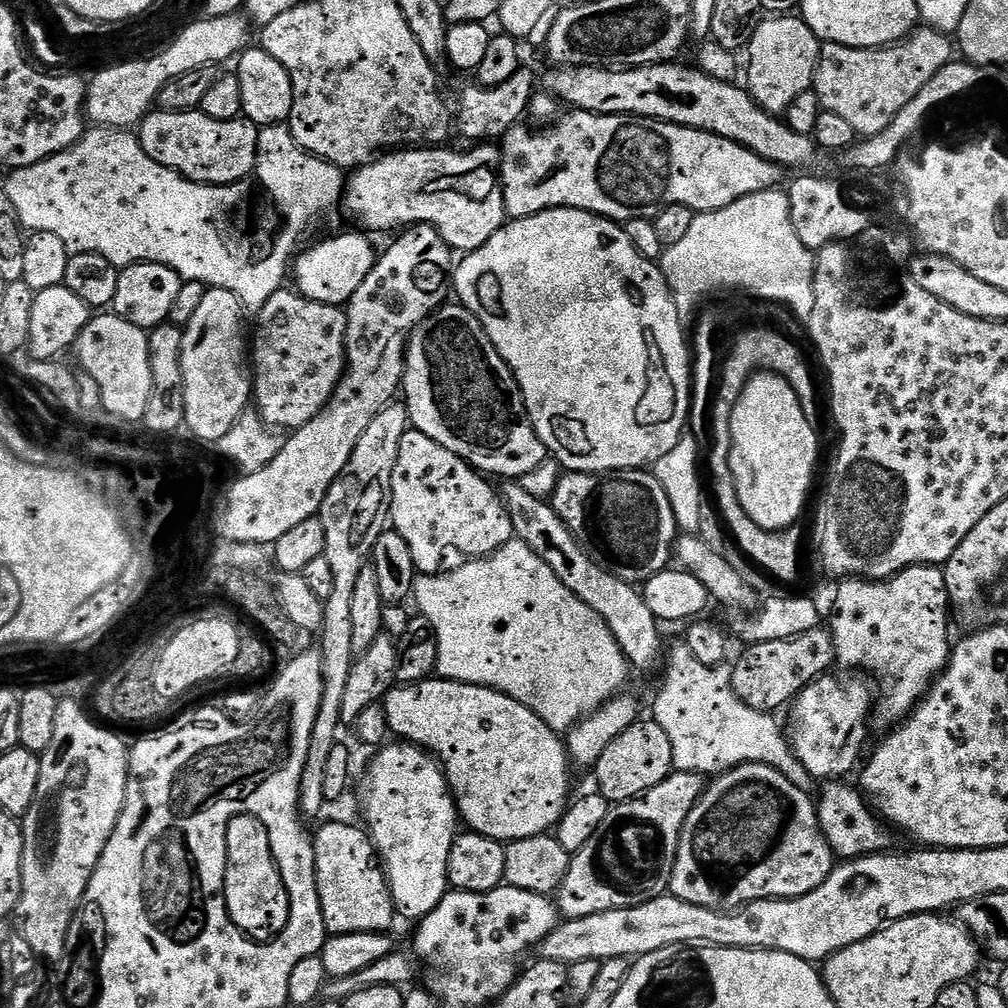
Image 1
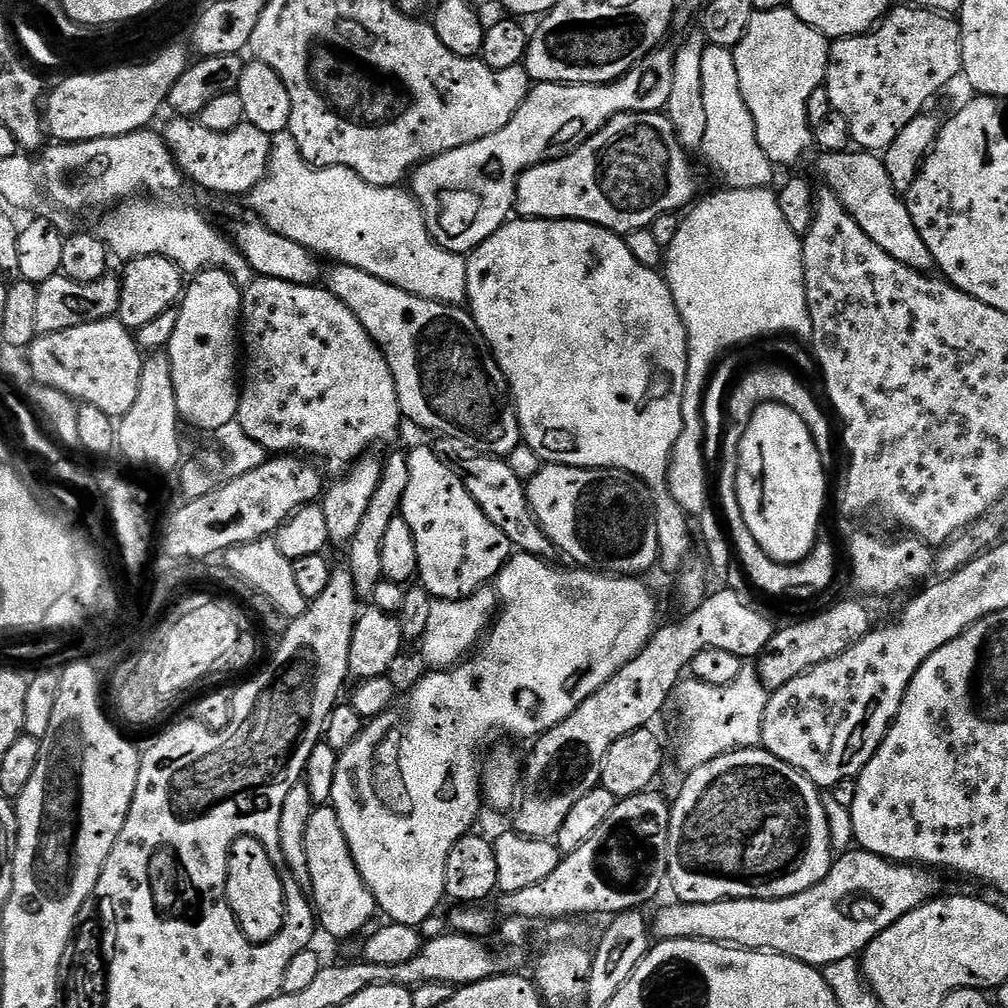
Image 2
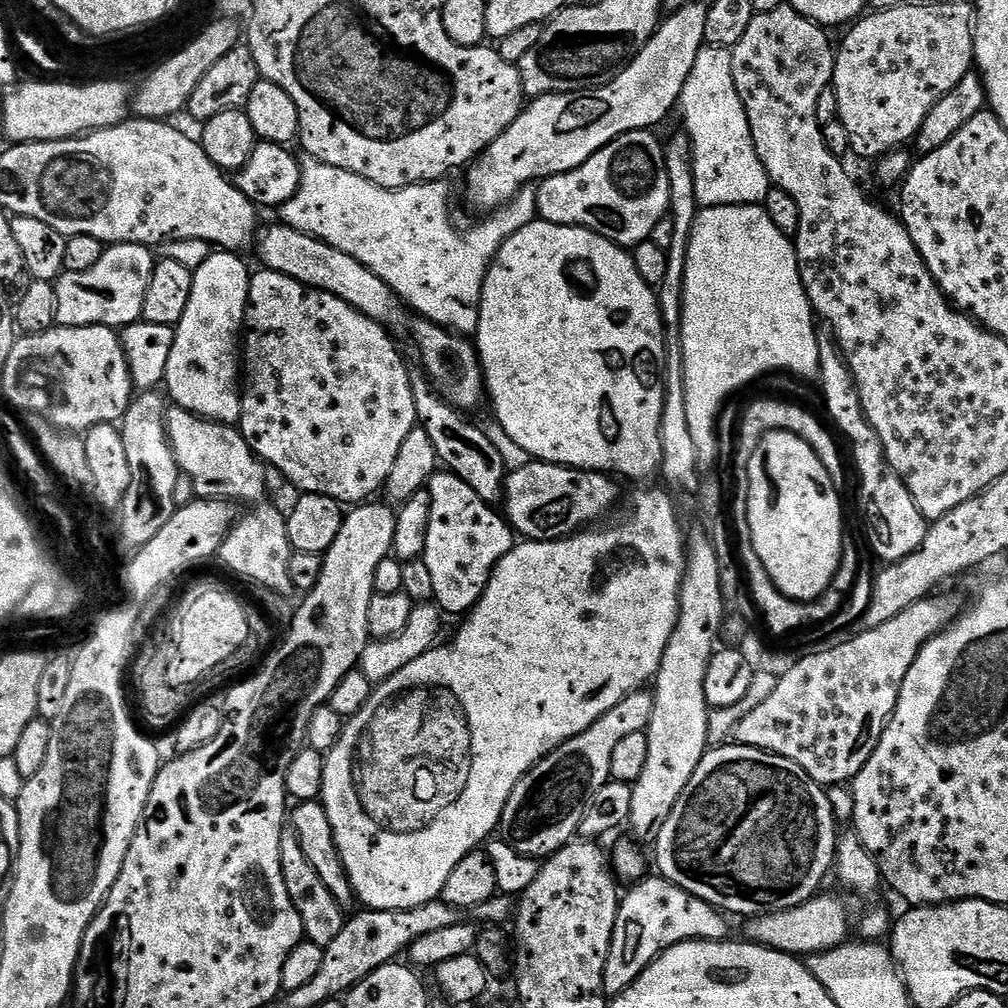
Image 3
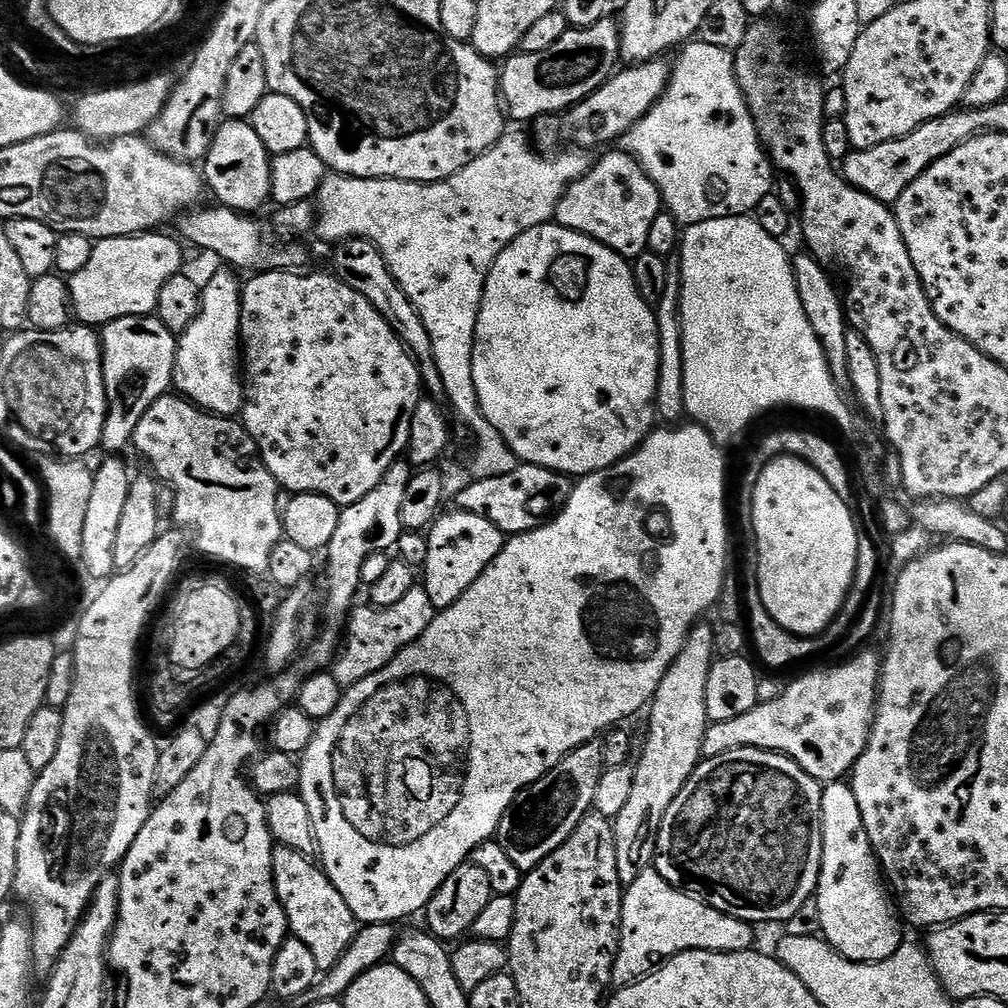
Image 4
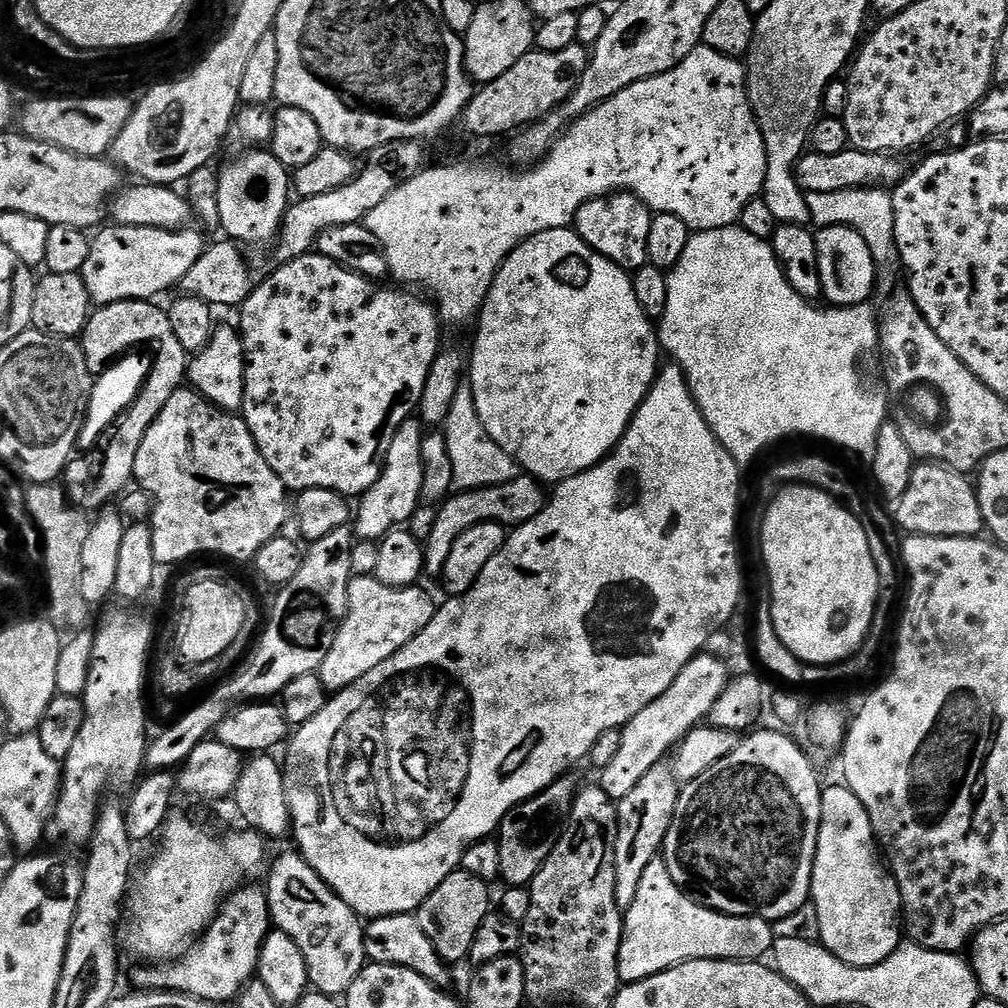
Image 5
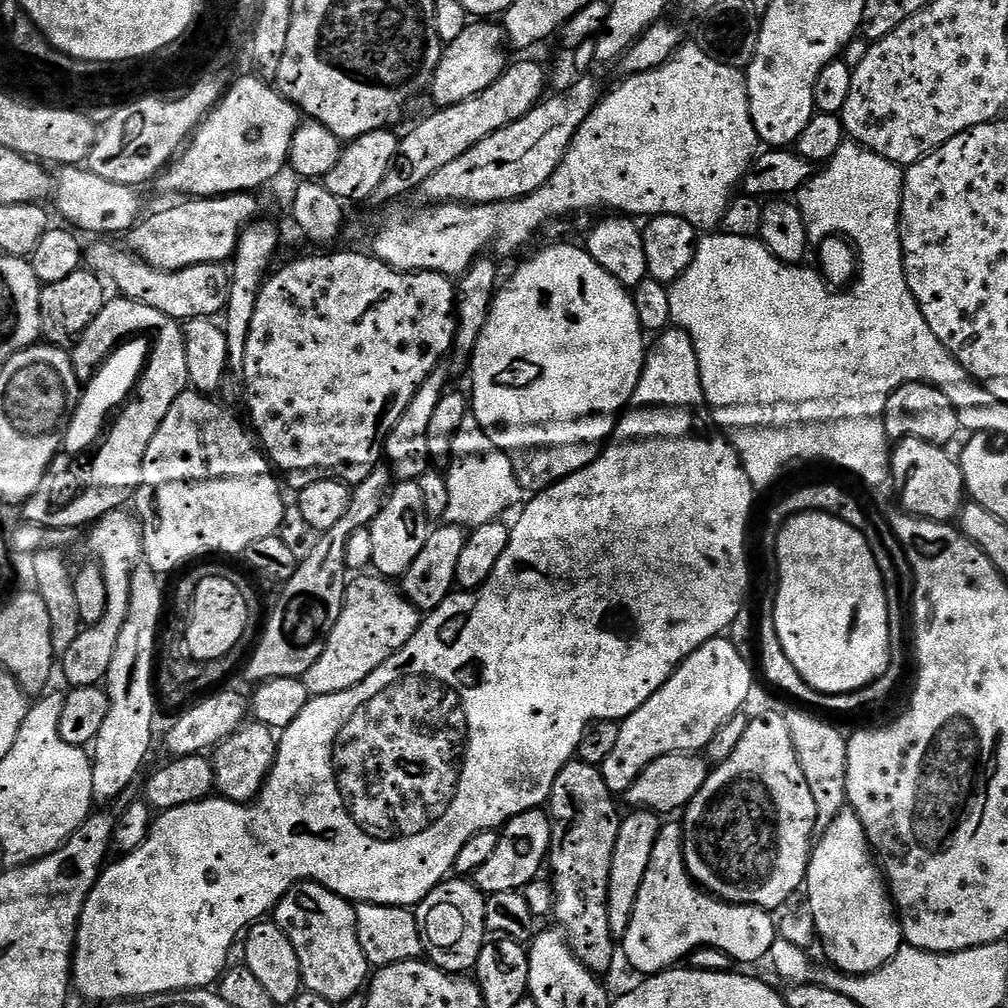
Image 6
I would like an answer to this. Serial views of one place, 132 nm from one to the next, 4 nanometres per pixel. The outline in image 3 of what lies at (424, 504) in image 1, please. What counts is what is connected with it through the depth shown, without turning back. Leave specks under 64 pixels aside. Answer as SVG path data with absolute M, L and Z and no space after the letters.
M435 472L428 479L426 491L430 498L430 514L422 558L430 569L434 600L440 612L453 612L460 618L480 601L496 564L514 547L514 529L493 505L478 498L478 494L452 472Z

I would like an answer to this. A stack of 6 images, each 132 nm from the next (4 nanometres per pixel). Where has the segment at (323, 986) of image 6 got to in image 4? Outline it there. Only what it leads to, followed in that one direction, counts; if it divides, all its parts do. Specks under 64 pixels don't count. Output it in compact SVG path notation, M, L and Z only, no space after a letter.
M273 847L272 873L280 905L288 919L289 933L301 940L309 948L310 954L314 954L314 962L318 962L321 973L329 972L338 966L342 954L346 954L358 931L357 918L350 906L346 906L346 898L338 894L323 867L298 850Z

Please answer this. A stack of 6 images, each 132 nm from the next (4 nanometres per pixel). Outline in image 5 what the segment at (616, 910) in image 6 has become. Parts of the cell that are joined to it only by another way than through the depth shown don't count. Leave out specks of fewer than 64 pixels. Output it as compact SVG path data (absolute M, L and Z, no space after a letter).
M661 762L647 770L642 780L626 797L618 801L616 809L616 845L614 846L614 894L621 910L627 910L634 902L634 894L642 891L649 875L648 867L657 863L664 847L664 839L670 830L674 810L678 806L681 781L672 772L671 763Z

